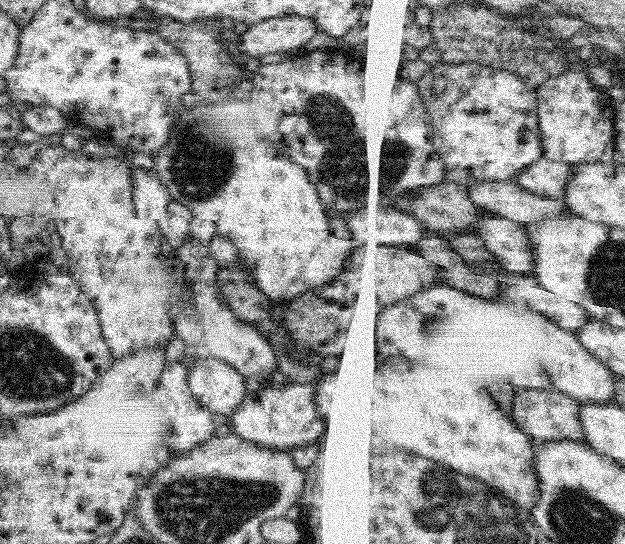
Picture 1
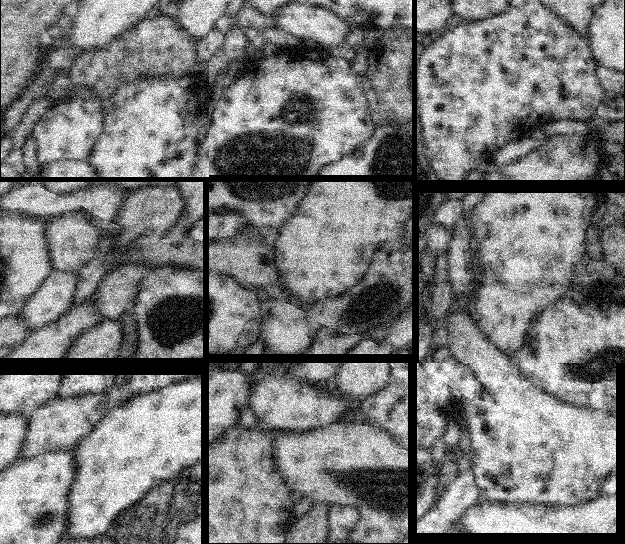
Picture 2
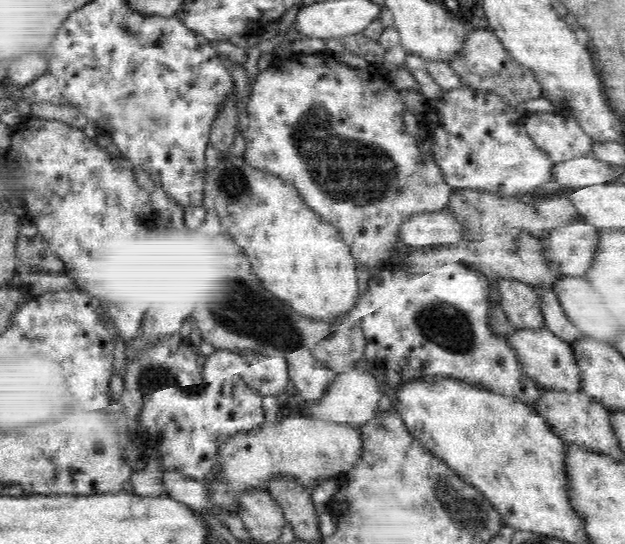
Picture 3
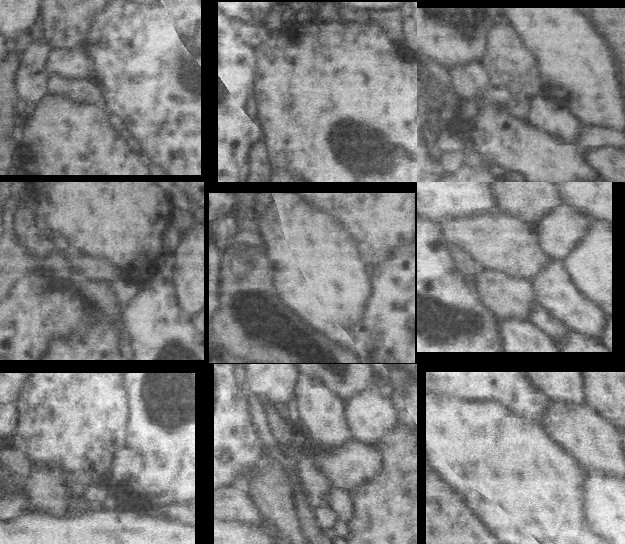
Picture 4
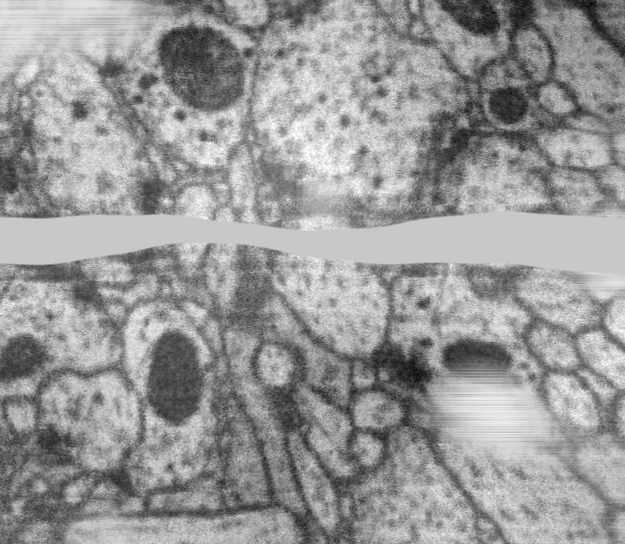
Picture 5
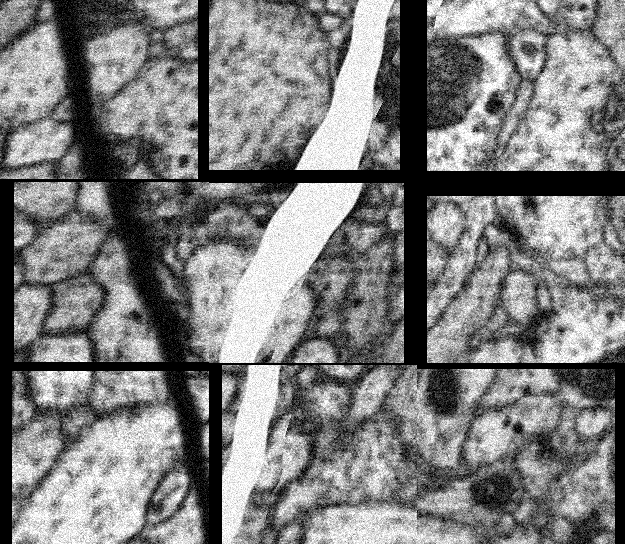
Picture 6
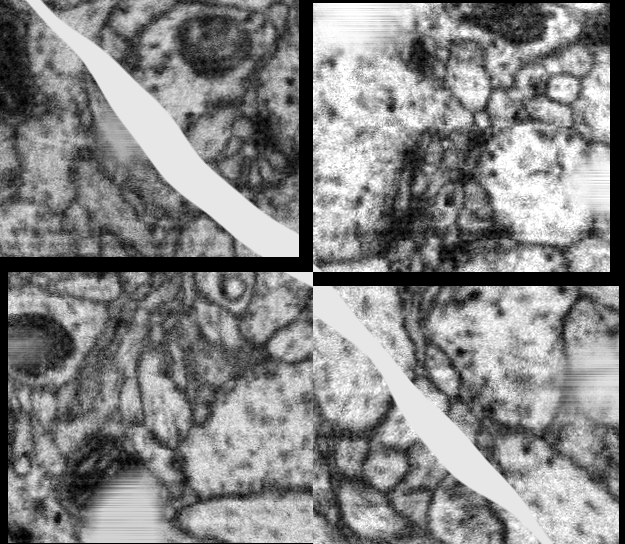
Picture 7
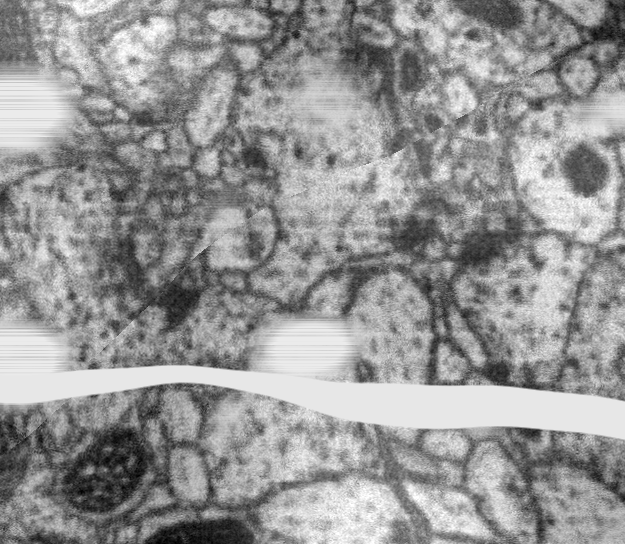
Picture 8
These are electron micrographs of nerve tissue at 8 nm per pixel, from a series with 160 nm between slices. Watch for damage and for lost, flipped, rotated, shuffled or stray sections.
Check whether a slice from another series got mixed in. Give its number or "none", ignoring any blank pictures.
none

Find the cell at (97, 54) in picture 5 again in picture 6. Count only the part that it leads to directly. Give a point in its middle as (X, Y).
(524, 48)

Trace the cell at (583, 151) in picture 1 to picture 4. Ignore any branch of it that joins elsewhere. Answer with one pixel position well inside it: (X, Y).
(545, 111)

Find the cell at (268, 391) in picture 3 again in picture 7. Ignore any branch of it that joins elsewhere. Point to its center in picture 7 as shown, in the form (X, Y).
(298, 341)

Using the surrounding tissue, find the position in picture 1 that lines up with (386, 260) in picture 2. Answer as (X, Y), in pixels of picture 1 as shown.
(240, 264)

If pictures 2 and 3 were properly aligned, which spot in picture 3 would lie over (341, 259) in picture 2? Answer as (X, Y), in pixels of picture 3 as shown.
(277, 269)

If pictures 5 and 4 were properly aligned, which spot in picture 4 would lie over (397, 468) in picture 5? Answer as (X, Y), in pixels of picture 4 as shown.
(411, 476)

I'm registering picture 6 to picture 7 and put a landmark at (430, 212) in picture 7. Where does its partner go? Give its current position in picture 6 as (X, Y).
(149, 216)

